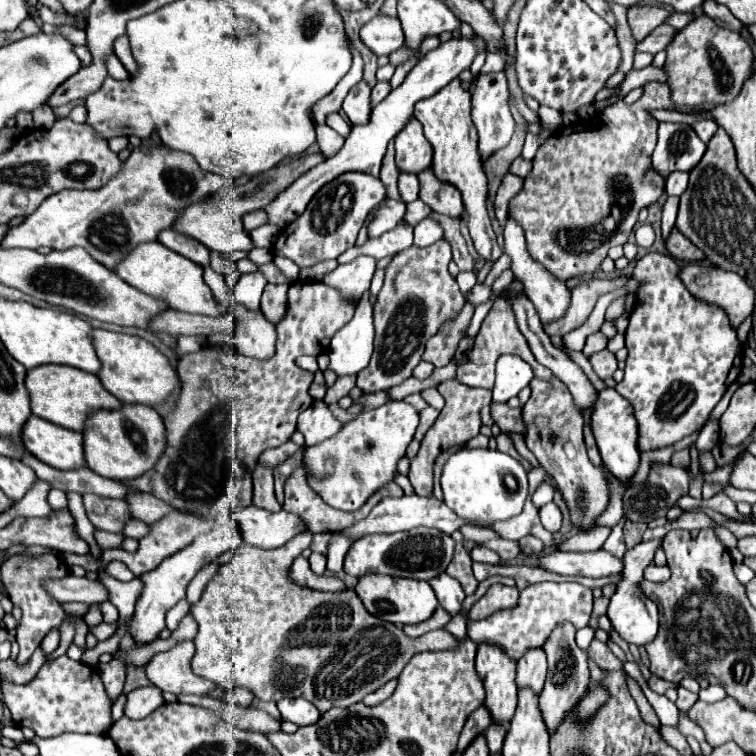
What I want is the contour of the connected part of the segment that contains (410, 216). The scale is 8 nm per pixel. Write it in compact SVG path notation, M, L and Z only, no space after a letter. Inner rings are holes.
M414 200L414 202L408 204L408 210L406 210L406 216L404 216L404 218L406 218L408 224L414 226L414 224L418 224L422 218L426 218L430 212L432 212L432 210L428 208L428 204L424 204L422 200Z

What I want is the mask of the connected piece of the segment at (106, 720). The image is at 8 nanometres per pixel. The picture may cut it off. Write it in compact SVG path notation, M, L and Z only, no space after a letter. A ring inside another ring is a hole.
M68 656L46 660L28 684L7 683L1 693L14 722L32 728L40 738L52 738L64 732L108 734L112 728L112 698L108 696L98 670Z

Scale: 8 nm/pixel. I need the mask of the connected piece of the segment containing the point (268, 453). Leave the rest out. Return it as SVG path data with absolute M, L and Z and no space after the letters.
M288 442L288 444L282 444L282 446L278 446L278 448L264 450L264 452L260 454L260 460L262 460L262 464L266 464L266 466L276 466L276 464L284 462L288 456L292 456L294 452L304 450L304 448L306 448L306 446L296 446L294 442Z

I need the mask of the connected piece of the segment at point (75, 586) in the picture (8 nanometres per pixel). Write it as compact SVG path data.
M72 574L58 580L44 580L44 590L54 596L58 602L104 602L108 600L108 592L104 584L88 578L76 578Z

